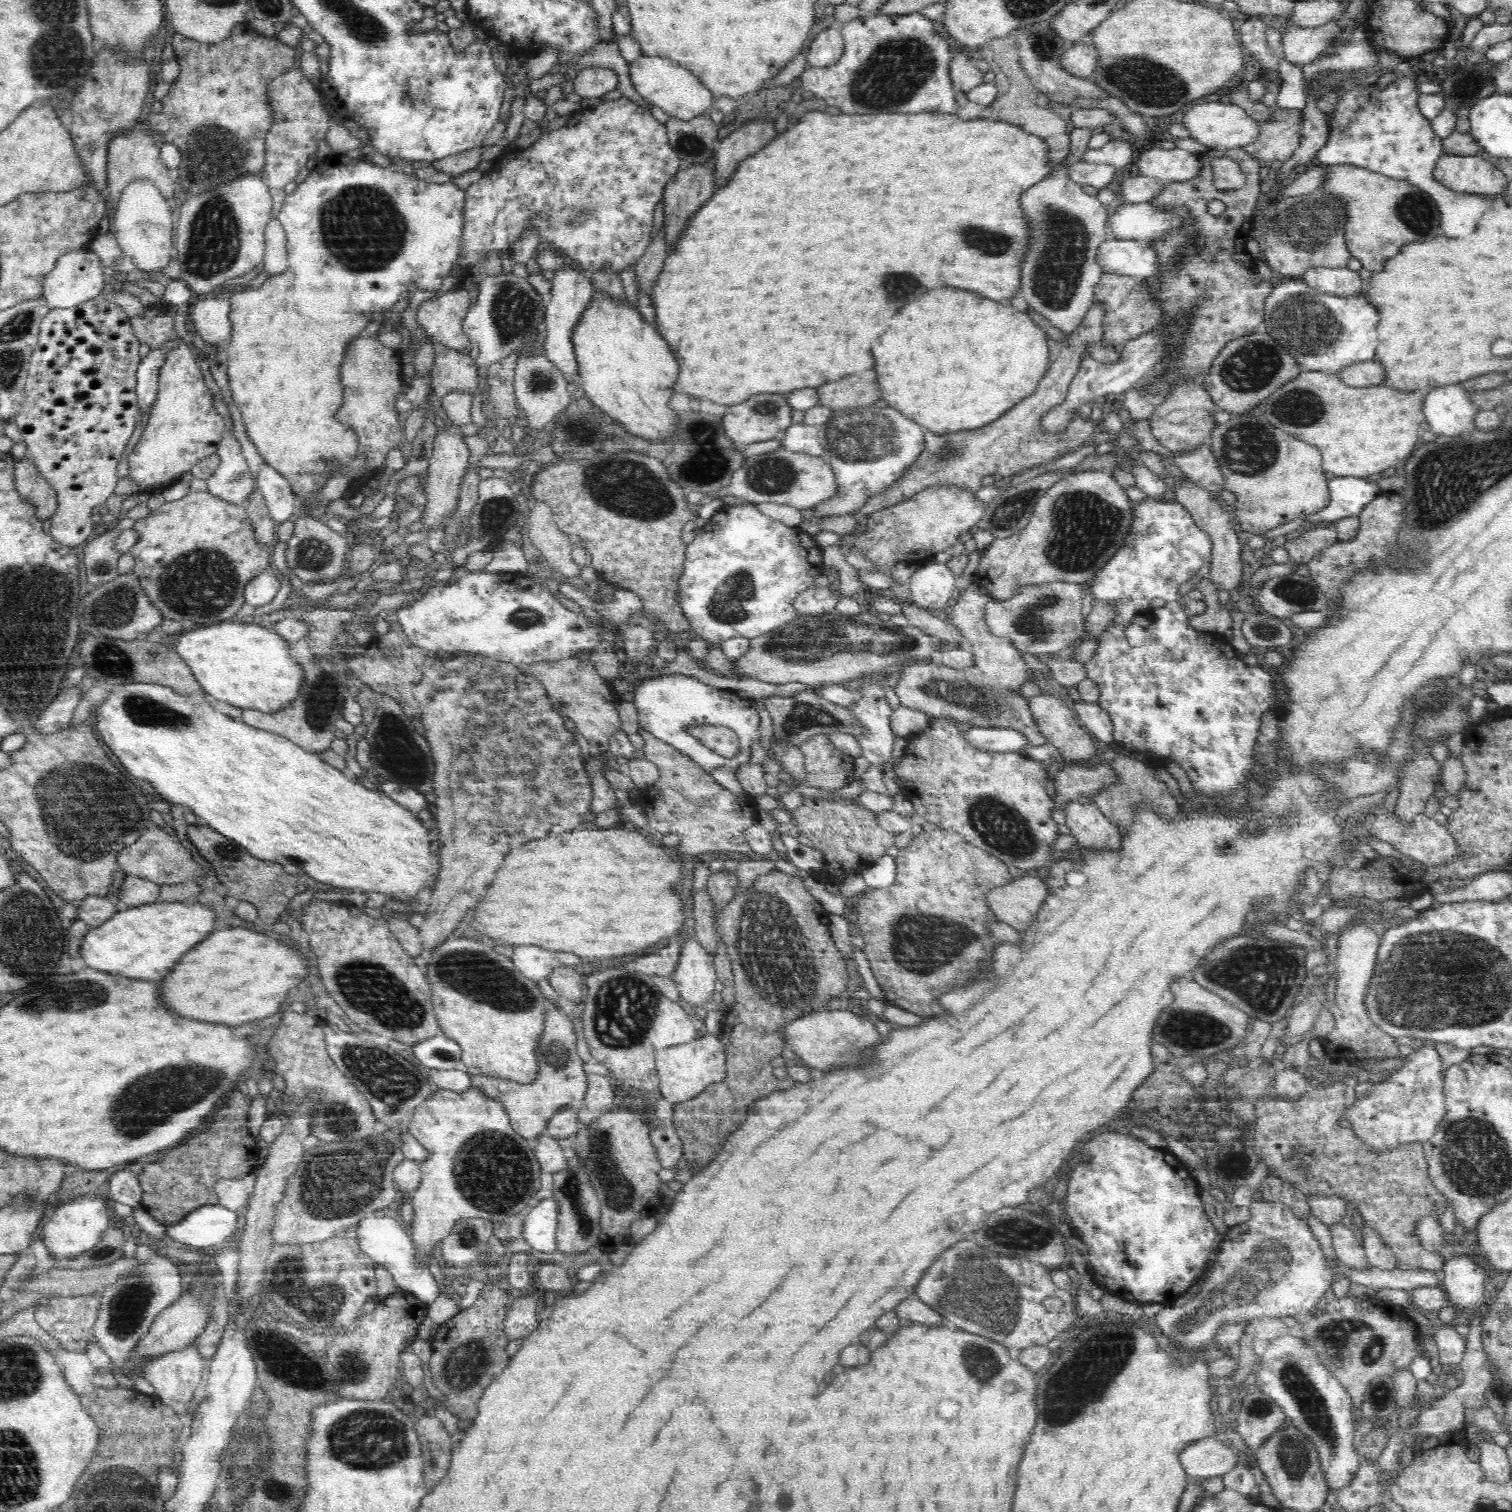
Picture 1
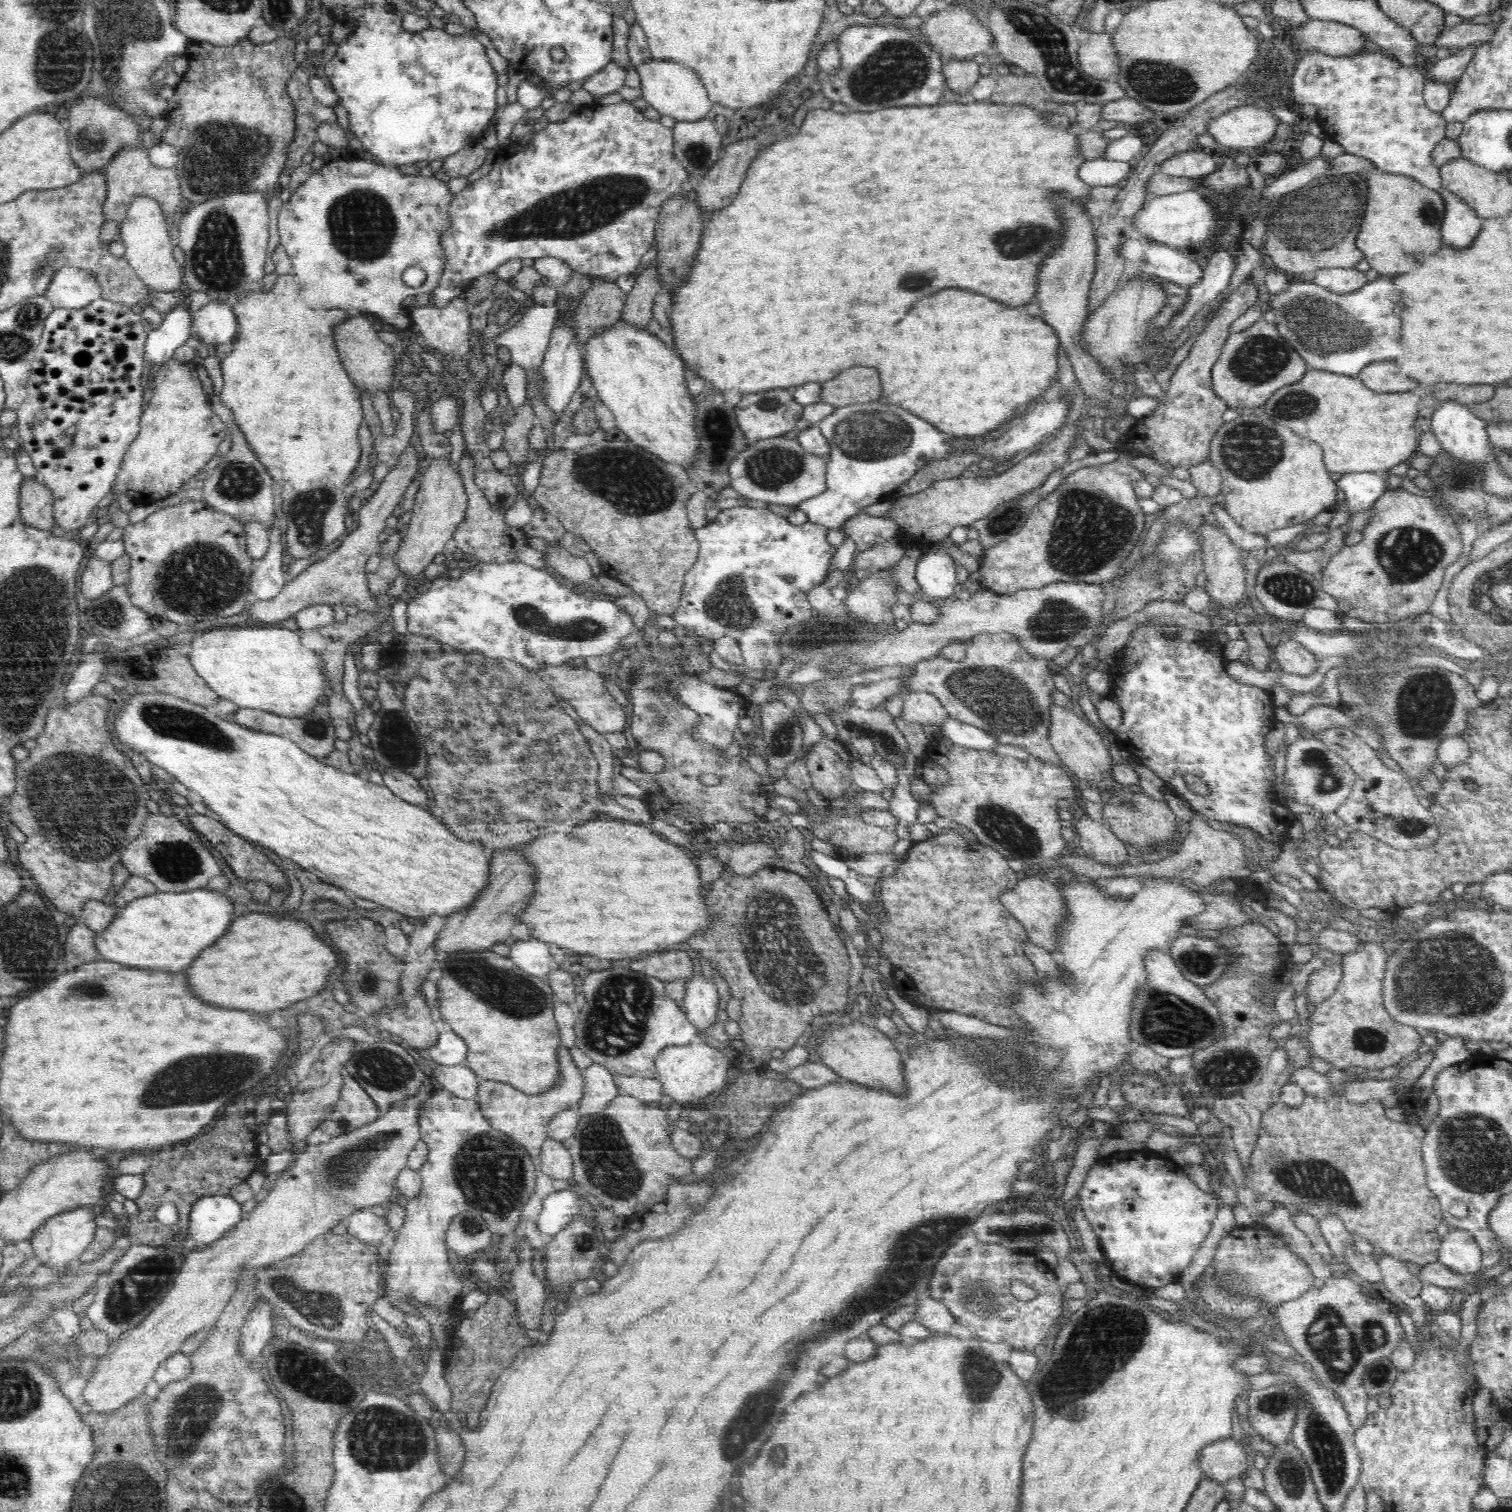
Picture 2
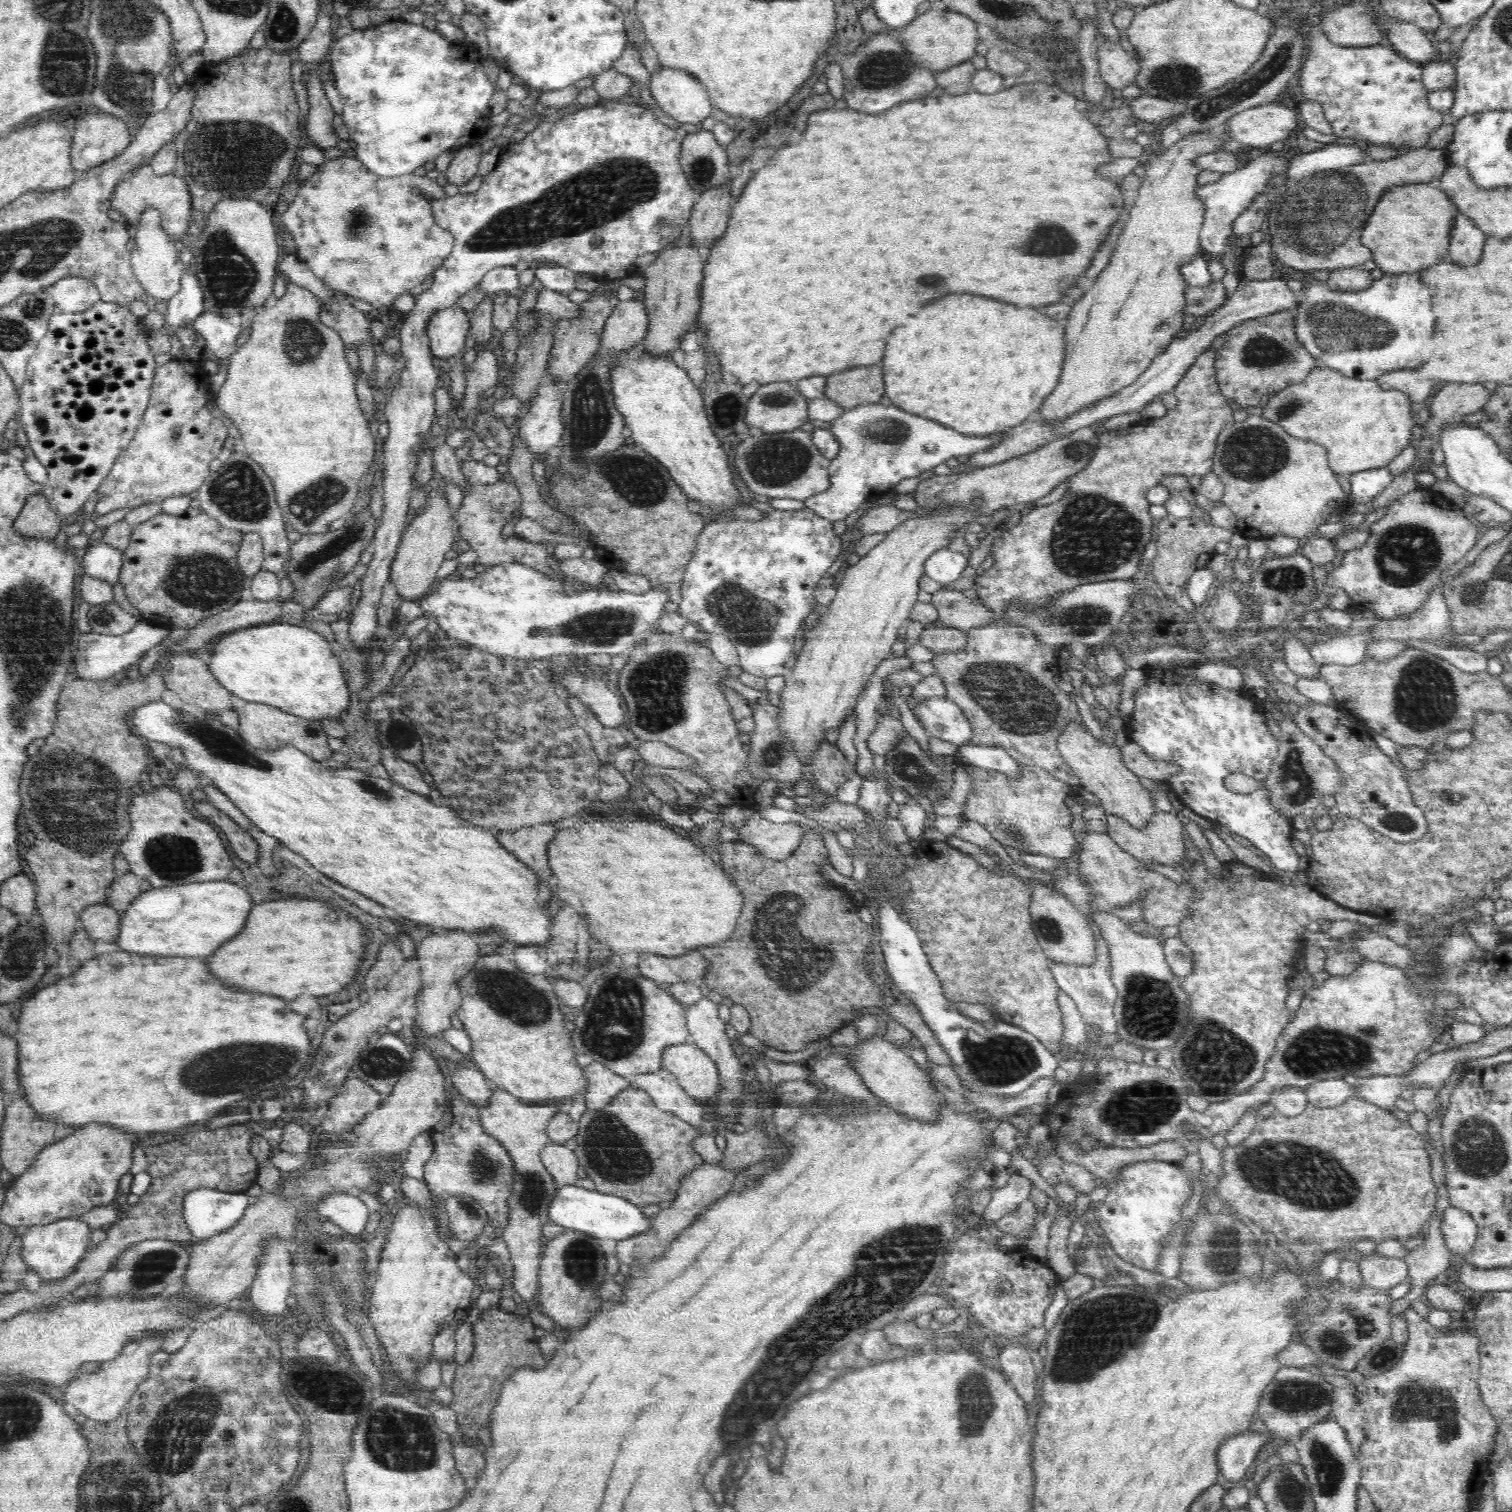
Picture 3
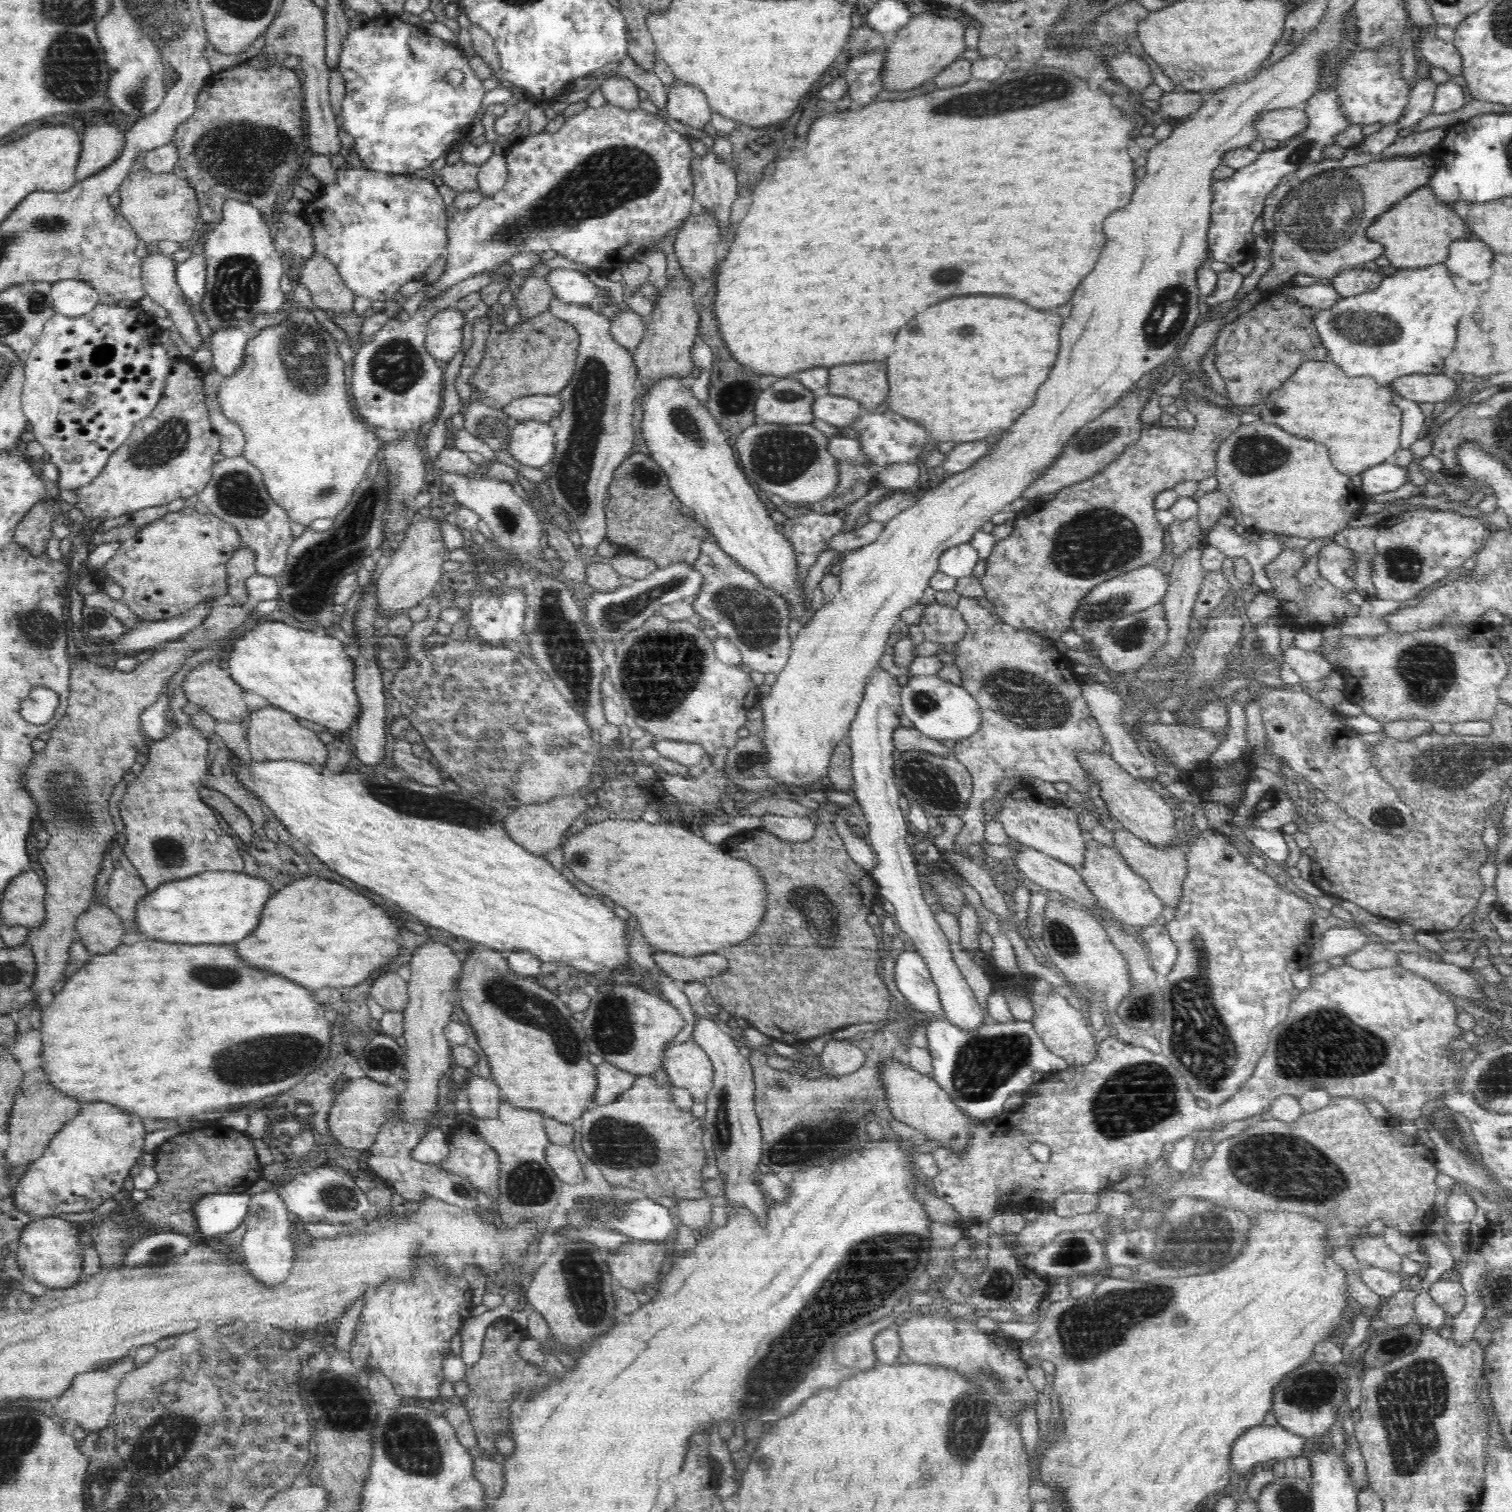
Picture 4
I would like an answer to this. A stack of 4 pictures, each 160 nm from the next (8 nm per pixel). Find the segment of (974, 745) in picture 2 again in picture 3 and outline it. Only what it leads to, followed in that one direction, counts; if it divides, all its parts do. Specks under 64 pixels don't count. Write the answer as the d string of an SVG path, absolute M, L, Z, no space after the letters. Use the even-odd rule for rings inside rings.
M934 696L916 704L916 719L929 736L958 746L967 745L973 738L971 724L954 700Z

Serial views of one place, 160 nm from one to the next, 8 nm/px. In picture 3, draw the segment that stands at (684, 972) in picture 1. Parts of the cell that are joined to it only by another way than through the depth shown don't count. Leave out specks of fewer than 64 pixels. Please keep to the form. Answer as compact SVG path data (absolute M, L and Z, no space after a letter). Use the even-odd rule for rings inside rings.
M702 997L697 1003L688 1006L685 1010L686 1024L689 1030L690 1036L694 1038L695 1045L701 1048L708 1056L712 1057L718 1071L718 1077L720 1077L720 1084L724 1088L724 1094L720 1094L718 1098L718 1106L716 1106L716 1116L722 1116L722 1120L726 1124L732 1124L736 1126L736 1118L738 1118L738 1104L734 1102L740 1094L742 1094L742 1066L741 1062L738 1062L738 1056L734 1056L734 1050L730 1046L730 1037L726 1035L726 1023L720 1020L718 1014L718 1004L708 999L708 997Z

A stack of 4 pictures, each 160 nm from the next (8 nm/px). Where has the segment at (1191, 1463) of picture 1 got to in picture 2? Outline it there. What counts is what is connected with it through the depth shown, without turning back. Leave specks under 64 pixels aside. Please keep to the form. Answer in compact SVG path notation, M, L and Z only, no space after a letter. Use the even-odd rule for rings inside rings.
M1217 1440L1207 1444L1199 1454L1199 1467L1204 1478L1226 1484L1227 1480L1246 1474L1246 1451L1244 1444L1228 1440Z

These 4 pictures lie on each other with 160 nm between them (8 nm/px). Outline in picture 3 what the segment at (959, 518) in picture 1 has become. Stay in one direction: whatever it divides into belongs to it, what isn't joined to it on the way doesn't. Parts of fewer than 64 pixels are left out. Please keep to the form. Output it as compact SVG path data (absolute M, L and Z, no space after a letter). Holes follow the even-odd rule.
M1090 427L1078 428L1072 434L1036 449L1034 452L990 465L988 468L977 468L970 472L958 472L948 475L934 475L926 481L920 481L913 490L914 500L919 508L940 508L940 504L955 502L964 504L964 500L972 500L972 496L983 496L983 508L980 516L988 516L994 511L1034 502L1046 496L1058 484L1078 474L1090 463L1097 444L1098 432Z

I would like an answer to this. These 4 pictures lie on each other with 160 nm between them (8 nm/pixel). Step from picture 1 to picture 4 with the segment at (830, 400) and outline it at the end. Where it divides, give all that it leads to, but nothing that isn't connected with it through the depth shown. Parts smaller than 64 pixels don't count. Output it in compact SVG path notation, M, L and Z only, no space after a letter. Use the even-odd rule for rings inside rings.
M886 362L842 364L829 370L828 393L859 402L867 411L874 411L886 401Z

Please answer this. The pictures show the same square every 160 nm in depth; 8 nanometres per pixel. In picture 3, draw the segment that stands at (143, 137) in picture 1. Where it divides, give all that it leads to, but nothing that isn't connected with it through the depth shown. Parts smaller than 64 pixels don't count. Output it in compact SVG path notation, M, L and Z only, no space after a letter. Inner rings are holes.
M147 163L140 165L128 180L117 184L111 196L110 206L118 210L122 218L132 225L142 219L142 214L147 208L156 208L161 214L160 226L168 233L168 238L173 243L173 240L176 240L180 234L184 234L188 228L190 212L193 208L190 206L190 193L184 179L173 176L173 173L158 176Z

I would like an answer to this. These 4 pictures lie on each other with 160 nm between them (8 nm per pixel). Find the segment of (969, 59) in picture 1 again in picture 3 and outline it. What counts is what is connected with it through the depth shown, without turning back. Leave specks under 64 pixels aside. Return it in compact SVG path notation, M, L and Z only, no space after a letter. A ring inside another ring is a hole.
M972 61L952 65L943 71L934 73L937 86L941 86L950 95L962 95L971 91L972 80L977 68Z

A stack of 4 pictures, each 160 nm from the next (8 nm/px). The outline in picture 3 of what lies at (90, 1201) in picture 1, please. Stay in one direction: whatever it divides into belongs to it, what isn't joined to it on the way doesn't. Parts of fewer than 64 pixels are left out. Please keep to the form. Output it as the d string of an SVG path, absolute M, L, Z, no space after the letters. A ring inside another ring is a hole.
M78 1218L61 1219L51 1224L28 1227L23 1230L22 1259L42 1280L60 1280L75 1272L83 1256L91 1251L91 1238L95 1231Z

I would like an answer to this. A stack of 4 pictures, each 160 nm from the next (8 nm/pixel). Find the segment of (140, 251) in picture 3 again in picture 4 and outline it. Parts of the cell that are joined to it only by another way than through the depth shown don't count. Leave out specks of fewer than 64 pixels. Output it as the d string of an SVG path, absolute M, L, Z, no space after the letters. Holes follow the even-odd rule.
M154 250L150 253L150 256L142 259L143 290L150 299L156 301L167 310L169 319L174 322L173 327L182 335L181 340L186 341L186 344L197 351L205 340L202 340L200 337L198 326L193 320L193 312L190 310L190 304L186 302L186 298L177 284L177 266L178 264L171 256L164 256L160 250Z

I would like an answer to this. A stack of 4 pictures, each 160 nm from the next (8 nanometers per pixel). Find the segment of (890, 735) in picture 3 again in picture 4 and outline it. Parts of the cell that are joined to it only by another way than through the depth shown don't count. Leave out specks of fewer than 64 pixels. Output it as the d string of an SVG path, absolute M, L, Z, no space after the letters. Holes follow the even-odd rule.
M896 728L892 734L892 743L896 751L920 750L936 756L952 756L953 750L942 745L942 742L930 738L916 728Z

